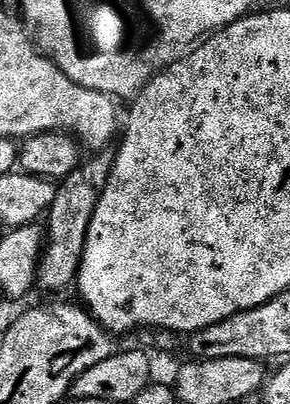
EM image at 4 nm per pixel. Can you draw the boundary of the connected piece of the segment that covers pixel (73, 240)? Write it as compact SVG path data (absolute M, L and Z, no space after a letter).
M111 150L95 152L85 158L66 178L55 184L54 201L50 205L46 222L46 238L43 240L42 254L35 277L38 287L44 291L60 291L63 287L72 287L80 269L80 258L84 253L84 242L90 229L90 221L94 217L94 209L98 209L98 201L106 189L106 181L112 172Z

